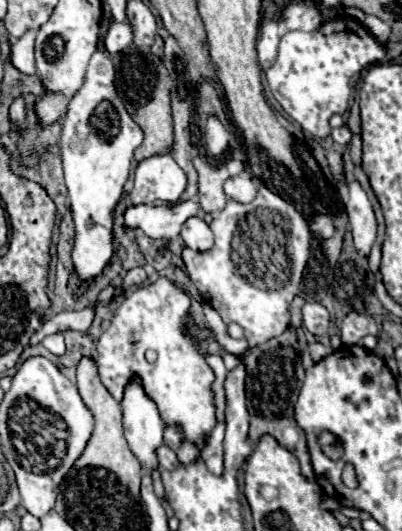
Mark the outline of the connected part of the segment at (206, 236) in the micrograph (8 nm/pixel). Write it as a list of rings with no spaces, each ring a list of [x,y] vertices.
[[[190,218],[184,226],[182,226],[182,232],[180,232],[184,244],[190,248],[190,250],[210,250],[212,244],[214,244],[214,236],[212,236],[212,230],[208,228],[208,224],[202,220],[202,218]]]

